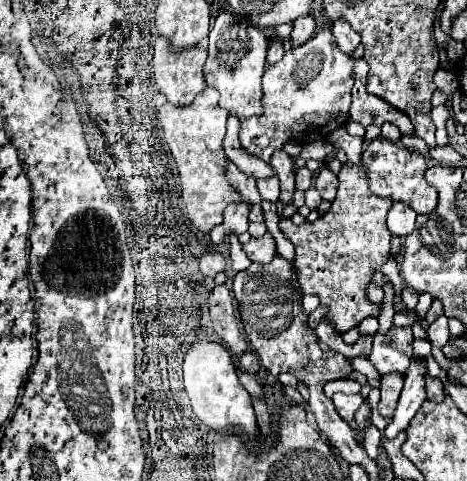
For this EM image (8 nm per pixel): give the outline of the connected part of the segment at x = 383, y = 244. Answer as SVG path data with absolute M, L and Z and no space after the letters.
M342 166L338 174L338 196L332 208L316 222L304 222L296 226L290 218L280 220L280 230L296 246L294 268L302 294L314 294L322 306L328 306L328 320L336 332L348 332L356 328L366 316L378 316L380 306L366 298L366 284L372 274L382 268L390 254L390 232L386 228L386 214L392 200L374 196L366 184L362 166Z

